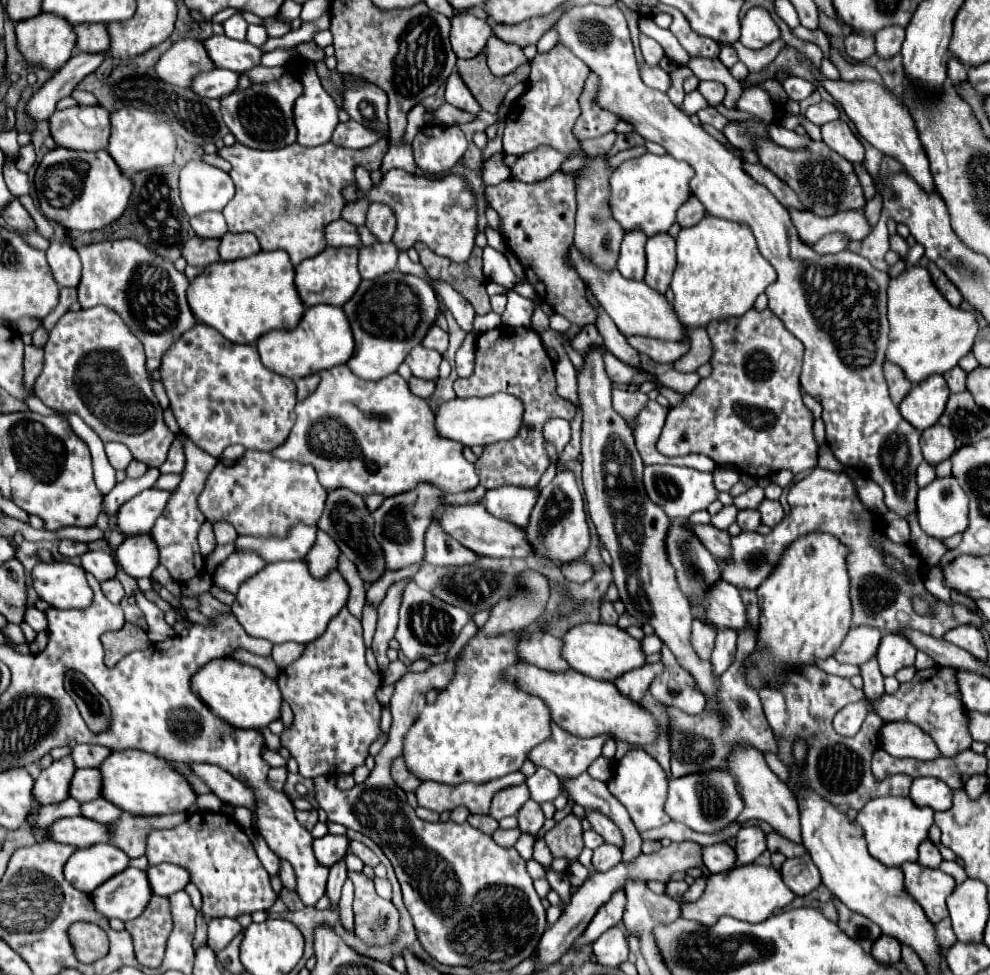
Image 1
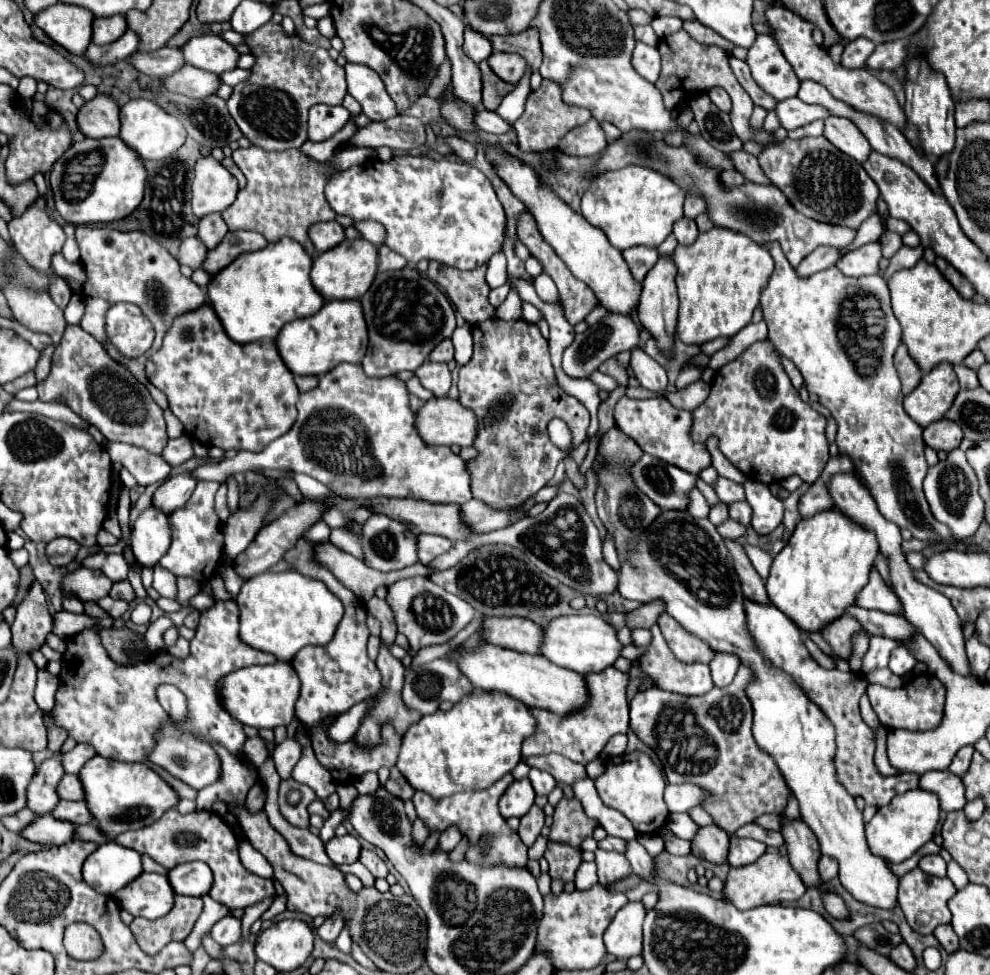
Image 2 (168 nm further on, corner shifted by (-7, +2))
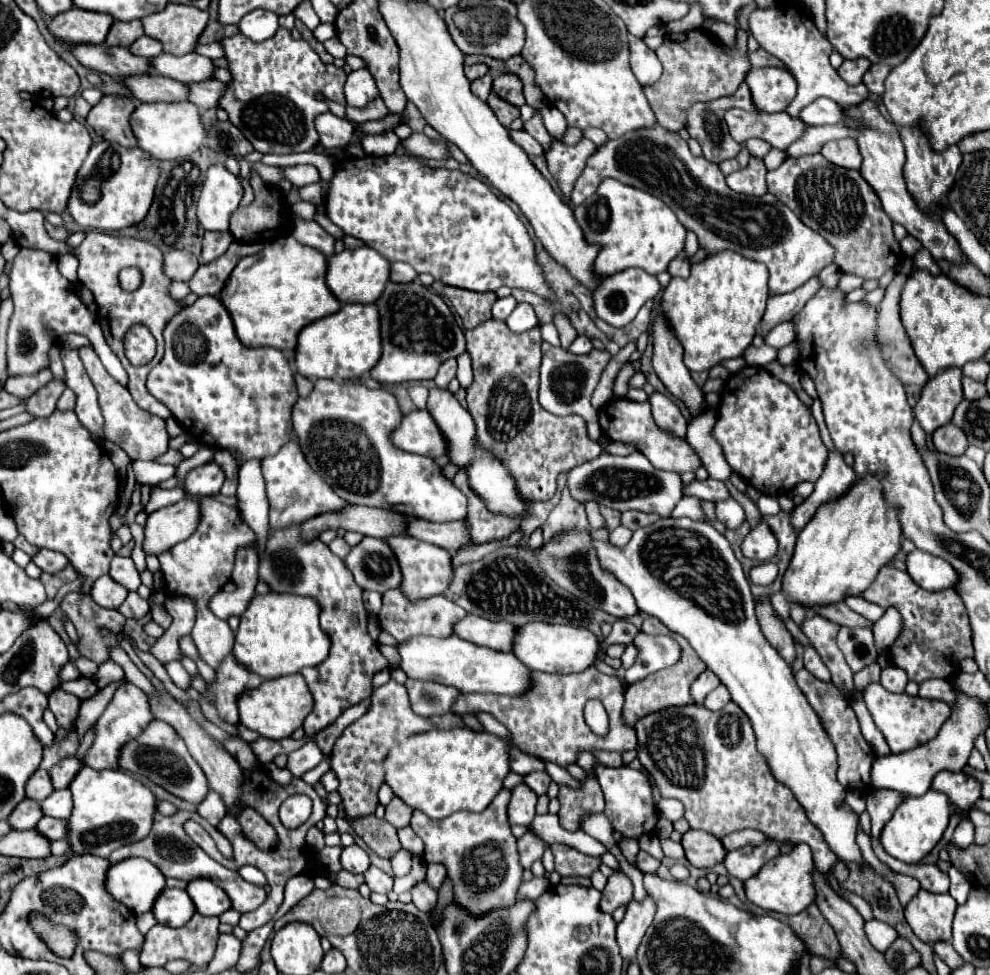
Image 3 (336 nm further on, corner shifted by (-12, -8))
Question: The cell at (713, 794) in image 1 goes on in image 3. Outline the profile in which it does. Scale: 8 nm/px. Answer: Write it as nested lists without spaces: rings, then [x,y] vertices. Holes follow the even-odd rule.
[[[660,799],[660,801],[658,801],[658,811],[660,811],[660,815],[664,815],[666,819],[670,819],[672,823],[684,817],[684,807],[682,807],[682,803],[676,801],[676,799]]]

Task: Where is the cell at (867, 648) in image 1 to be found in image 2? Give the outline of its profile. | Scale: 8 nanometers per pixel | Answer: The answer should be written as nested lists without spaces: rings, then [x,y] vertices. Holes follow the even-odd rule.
[[[839,617],[839,621],[831,621],[831,625],[827,625],[827,629],[823,629],[823,639],[829,643],[829,647],[833,649],[833,653],[837,657],[849,659],[851,655],[851,637],[853,633],[861,631],[859,623],[853,617]]]

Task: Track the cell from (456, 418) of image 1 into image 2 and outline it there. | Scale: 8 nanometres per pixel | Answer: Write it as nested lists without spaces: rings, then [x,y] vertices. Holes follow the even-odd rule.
[[[429,399],[415,413],[419,437],[427,445],[467,447],[475,439],[475,417],[457,399]]]

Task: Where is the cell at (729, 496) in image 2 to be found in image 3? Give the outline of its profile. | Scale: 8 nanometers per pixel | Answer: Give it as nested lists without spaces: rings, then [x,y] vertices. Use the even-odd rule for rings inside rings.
[[[710,477],[706,481],[694,481],[692,485],[686,485],[684,495],[694,495],[694,497],[700,497],[704,501],[714,501],[714,503],[732,497],[728,487],[722,481],[716,481]]]

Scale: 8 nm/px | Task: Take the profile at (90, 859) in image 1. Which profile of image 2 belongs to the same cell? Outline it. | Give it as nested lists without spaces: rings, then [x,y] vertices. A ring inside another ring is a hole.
[[[115,841],[99,845],[95,853],[91,853],[83,865],[83,879],[99,893],[113,895],[125,885],[129,885],[135,877],[143,873],[141,855],[133,849],[121,847]]]

